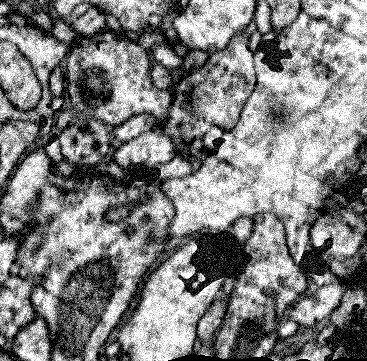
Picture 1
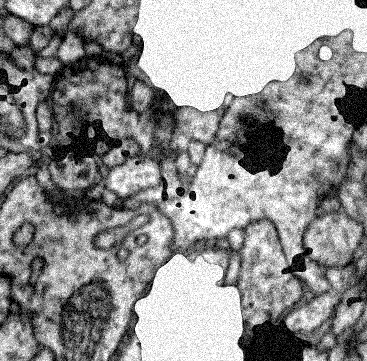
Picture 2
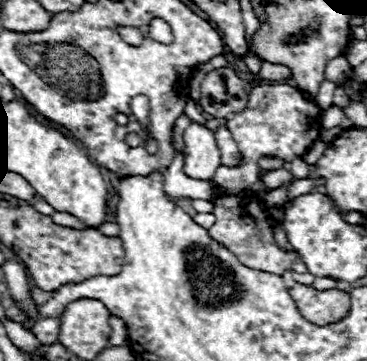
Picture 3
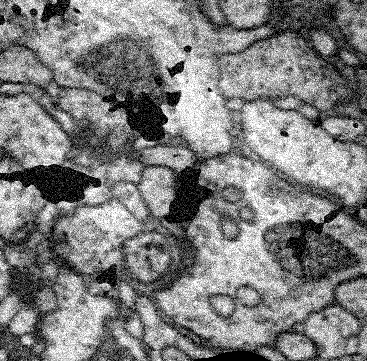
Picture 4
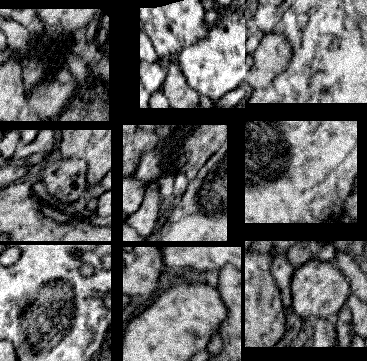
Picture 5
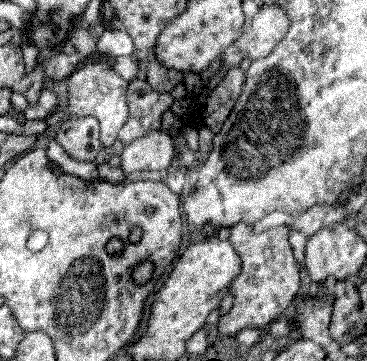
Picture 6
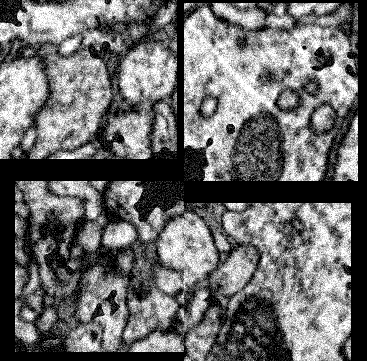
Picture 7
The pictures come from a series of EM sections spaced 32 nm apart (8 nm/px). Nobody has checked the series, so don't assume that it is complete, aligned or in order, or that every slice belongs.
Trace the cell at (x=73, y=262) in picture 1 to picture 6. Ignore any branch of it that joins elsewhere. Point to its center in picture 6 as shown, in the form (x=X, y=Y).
(x=90, y=324)

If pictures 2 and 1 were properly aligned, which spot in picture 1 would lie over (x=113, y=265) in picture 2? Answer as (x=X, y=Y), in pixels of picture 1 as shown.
(x=118, y=241)

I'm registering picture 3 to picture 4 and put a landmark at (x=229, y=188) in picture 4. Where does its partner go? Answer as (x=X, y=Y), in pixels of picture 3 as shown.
(x=133, y=144)

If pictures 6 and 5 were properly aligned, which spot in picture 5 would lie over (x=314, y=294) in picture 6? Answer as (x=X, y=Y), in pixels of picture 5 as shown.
(x=297, y=332)

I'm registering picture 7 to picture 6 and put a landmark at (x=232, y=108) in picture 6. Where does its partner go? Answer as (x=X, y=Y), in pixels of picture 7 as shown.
(x=214, y=342)

